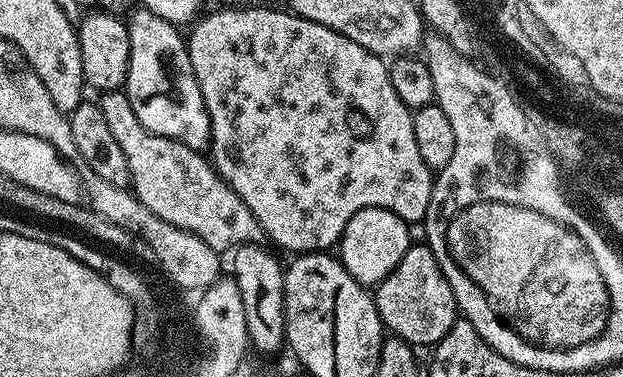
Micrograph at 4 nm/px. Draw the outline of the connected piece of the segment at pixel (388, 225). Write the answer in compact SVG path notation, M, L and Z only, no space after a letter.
M367 207L350 217L338 244L338 258L350 277L365 285L375 285L396 268L409 246L409 224L386 209Z

